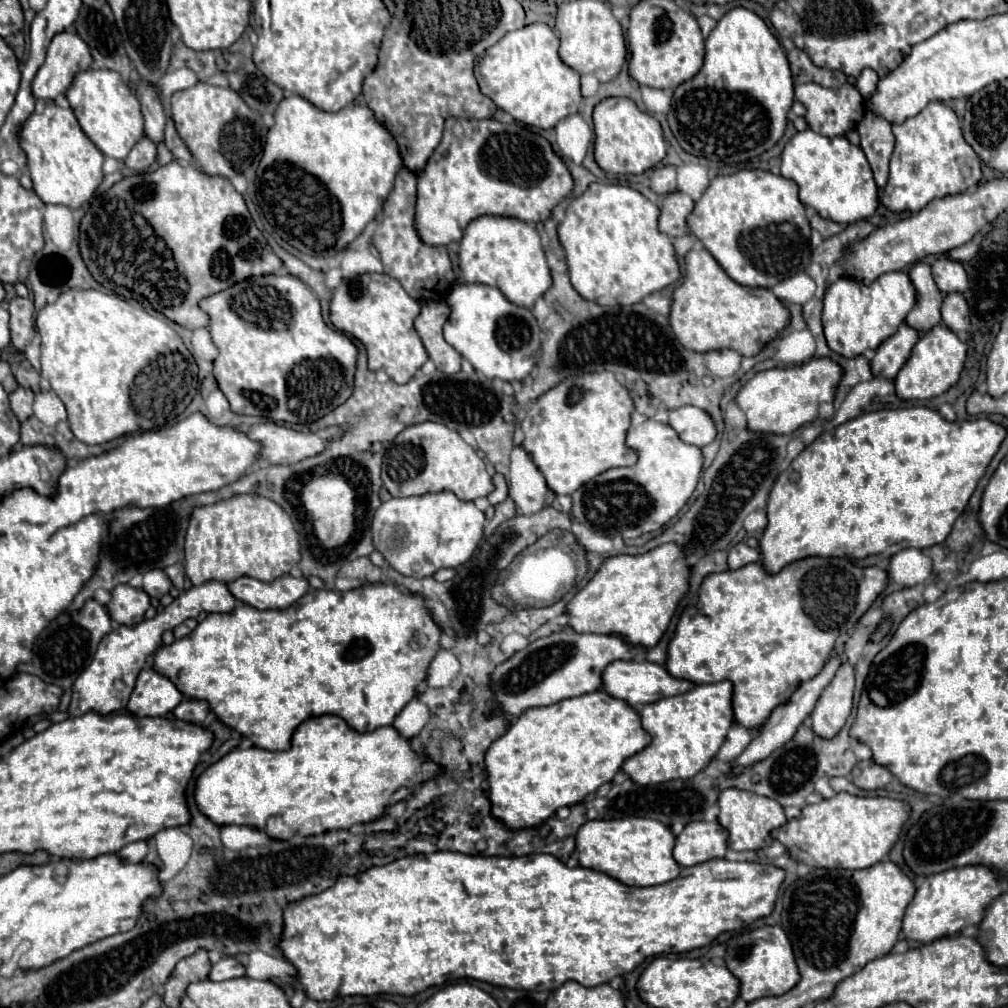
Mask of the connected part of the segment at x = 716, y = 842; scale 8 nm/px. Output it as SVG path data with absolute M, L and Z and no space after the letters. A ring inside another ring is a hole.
M694 821L676 837L674 859L682 867L692 867L710 859L722 859L728 849L728 833L720 823Z

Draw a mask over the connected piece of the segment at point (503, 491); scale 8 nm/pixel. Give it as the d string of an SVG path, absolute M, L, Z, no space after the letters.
M500 473L494 475L494 485L496 485L496 489L494 489L494 493L488 495L488 501L492 505L498 505L508 497L508 487L506 487L506 481L504 481L504 477Z

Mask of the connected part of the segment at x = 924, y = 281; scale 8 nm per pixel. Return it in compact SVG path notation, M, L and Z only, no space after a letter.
M922 261L914 263L908 269L908 273L910 273L910 279L912 279L918 295L916 295L916 305L912 307L912 311L906 317L906 323L924 333L942 321L940 307L942 307L944 295L936 287L928 263L922 263Z

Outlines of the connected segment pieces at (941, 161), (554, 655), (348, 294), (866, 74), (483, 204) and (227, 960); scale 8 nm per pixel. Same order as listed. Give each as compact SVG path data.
M930 101L918 115L894 127L896 147L890 159L890 177L882 191L882 205L890 211L920 211L932 199L976 189L982 179L982 161L966 143L960 119L942 101Z
M564 627L558 633L530 643L494 669L496 701L508 717L518 717L530 707L552 705L568 697L598 691L602 687L602 673L612 661L634 659L644 651L642 645L632 645L618 635L576 633L572 627Z
M366 273L344 281L334 291L330 303L330 319L334 327L362 341L368 351L368 367L372 371L386 371L396 383L408 383L428 361L426 349L422 349L422 341L418 333L414 333L414 319L418 313L418 301L412 299L398 281L384 273Z
M864 69L860 73L860 77L856 79L856 89L862 93L862 95L870 95L874 93L874 87L878 83L878 75L872 71L872 69Z
M450 117L446 121L440 145L428 159L424 171L418 175L418 235L428 245L448 245L452 241L460 241L468 223L482 215L514 217L526 223L544 223L552 215L552 211L566 197L570 197L572 189L574 179L566 163L556 155L550 141L534 133L534 129L522 123L504 125L496 119L476 121Z
M224 957L220 963L212 965L212 971L210 971L212 981L226 981L226 979L244 977L244 975L246 975L246 967L234 957Z

